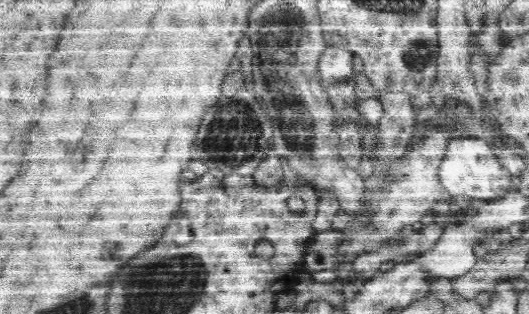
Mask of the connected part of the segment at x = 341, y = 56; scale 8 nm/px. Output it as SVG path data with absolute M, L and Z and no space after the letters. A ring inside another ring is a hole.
M329 46L319 62L319 70L323 74L322 85L328 89L335 82L343 82L354 79L353 73L353 52L337 48L337 46Z

